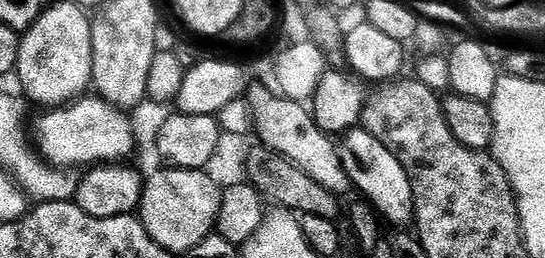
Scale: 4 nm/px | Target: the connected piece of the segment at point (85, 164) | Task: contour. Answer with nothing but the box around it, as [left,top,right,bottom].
[35,96,137,168]

